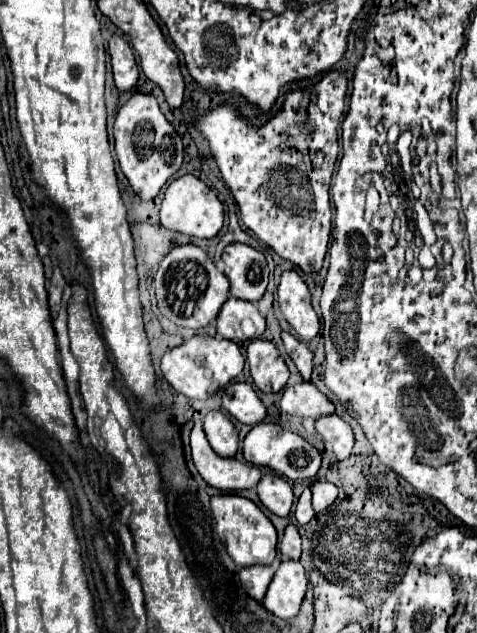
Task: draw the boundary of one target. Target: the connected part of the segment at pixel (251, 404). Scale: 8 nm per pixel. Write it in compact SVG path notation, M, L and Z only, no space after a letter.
M231 382L223 392L223 408L241 424L259 424L265 418L265 406L253 386L245 382Z

